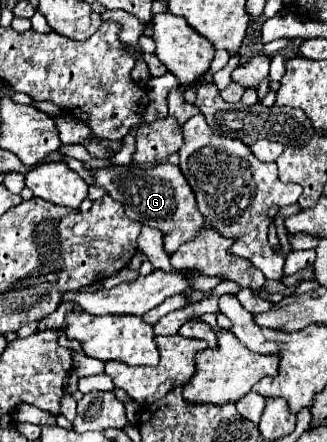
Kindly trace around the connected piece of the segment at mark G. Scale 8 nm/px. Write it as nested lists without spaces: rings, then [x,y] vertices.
[[[171,163],[155,165],[155,167],[113,165],[103,169],[93,169],[91,173],[99,187],[103,187],[115,201],[121,201],[129,219],[141,221],[143,225],[155,227],[163,233],[167,255],[173,255],[177,247],[195,239],[199,231],[205,227],[205,217],[197,211],[195,195],[177,165]]]

